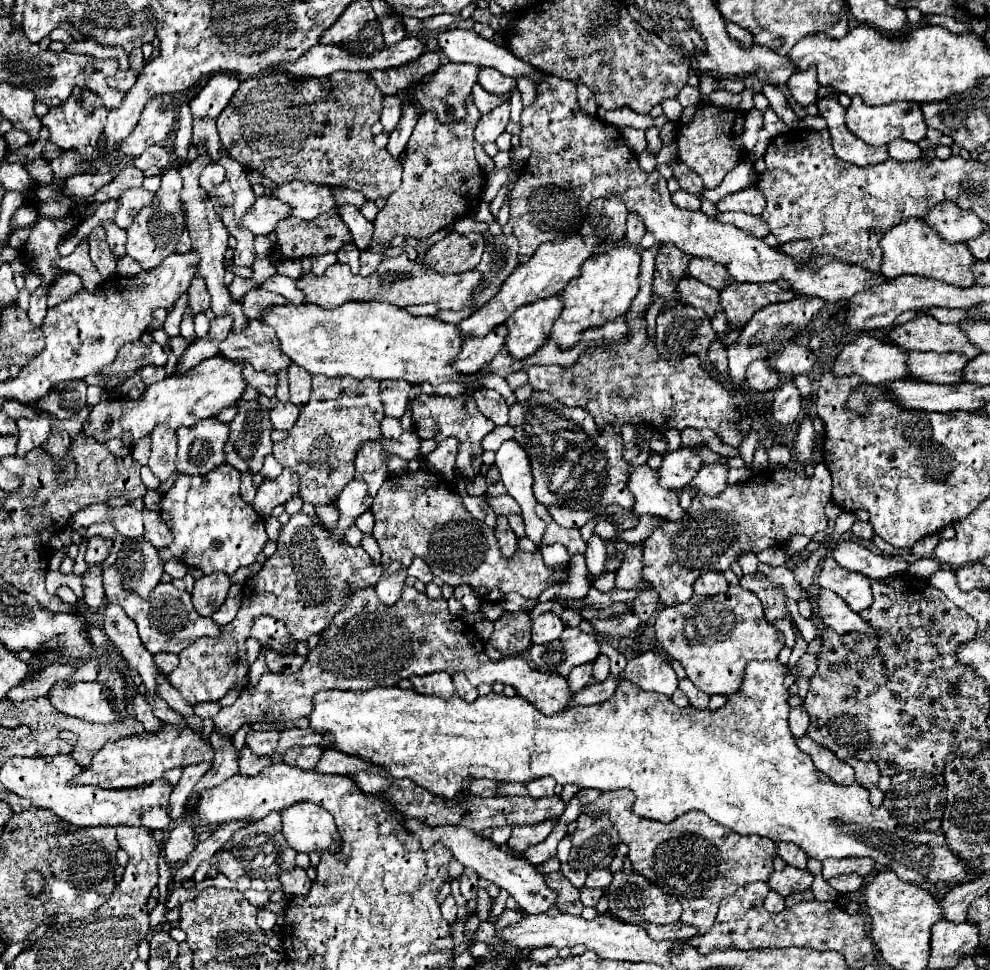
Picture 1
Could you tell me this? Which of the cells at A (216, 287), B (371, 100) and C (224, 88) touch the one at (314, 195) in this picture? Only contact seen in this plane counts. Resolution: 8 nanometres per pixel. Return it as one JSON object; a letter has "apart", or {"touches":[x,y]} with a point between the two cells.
{"A":"apart","B":{"touches":[305,182]},"C":"apart"}

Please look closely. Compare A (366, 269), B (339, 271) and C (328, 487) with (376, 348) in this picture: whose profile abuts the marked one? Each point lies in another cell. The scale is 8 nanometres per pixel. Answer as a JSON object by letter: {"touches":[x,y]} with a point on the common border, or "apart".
{"A":"apart","B":{"touches":[356,301]},"C":{"touches":[346,375]}}

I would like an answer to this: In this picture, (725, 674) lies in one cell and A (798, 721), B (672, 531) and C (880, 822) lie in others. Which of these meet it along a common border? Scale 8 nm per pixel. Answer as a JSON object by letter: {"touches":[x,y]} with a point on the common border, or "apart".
{"A":"apart","B":{"touches":[677,603]},"C":{"touches":[743,672]}}

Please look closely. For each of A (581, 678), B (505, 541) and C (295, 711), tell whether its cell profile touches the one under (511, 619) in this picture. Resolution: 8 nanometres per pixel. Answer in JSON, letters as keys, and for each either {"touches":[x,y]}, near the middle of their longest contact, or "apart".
{"A":"apart","B":"apart","C":{"touches":[513,655]}}

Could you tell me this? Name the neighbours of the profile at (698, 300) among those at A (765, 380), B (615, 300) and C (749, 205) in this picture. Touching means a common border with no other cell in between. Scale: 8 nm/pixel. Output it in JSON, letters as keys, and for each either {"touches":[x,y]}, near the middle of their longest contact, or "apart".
{"A":"apart","B":"apart","C":"apart"}

